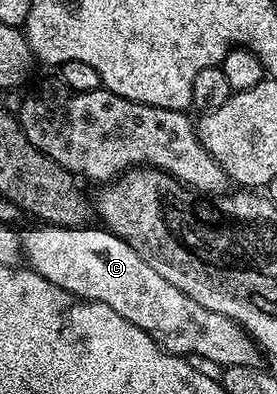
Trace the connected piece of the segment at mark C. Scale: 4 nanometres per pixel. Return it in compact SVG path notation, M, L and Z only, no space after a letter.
M32 224L32 229L22 230L21 253L26 264L41 274L49 283L69 291L81 301L105 303L105 307L113 307L121 319L129 319L145 335L149 335L168 353L177 353L180 357L190 359L193 355L201 355L201 359L210 359L224 367L229 365L259 365L261 350L255 340L249 336L236 321L229 320L225 315L217 315L217 311L209 311L209 307L201 307L201 303L189 299L185 291L177 291L169 279L161 279L129 243L125 243L105 227L65 227L64 225Z

